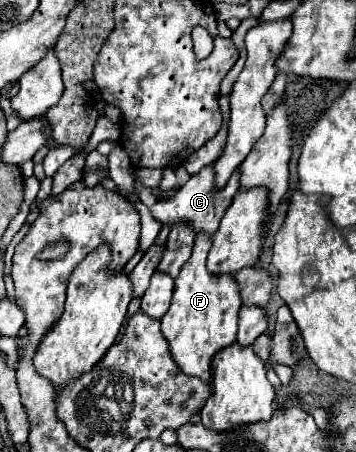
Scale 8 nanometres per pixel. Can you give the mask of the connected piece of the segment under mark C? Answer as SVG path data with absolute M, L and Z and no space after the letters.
M207 164L207 166L201 168L201 172L193 174L193 176L189 178L189 182L183 184L169 202L165 202L165 204L163 204L163 202L157 202L157 204L151 208L151 214L153 214L153 218L157 218L161 224L173 226L175 222L187 220L187 222L195 228L195 232L205 230L205 232L209 232L209 234L215 234L217 228L219 228L219 222L221 222L221 218L223 218L223 214L225 214L225 210L227 210L227 206L231 204L233 196L235 196L237 190L239 190L239 178L241 178L241 174L239 174L239 168L237 168L237 170L231 174L231 178L227 180L227 184L225 184L221 190L217 190L217 188L215 188L213 164Z

